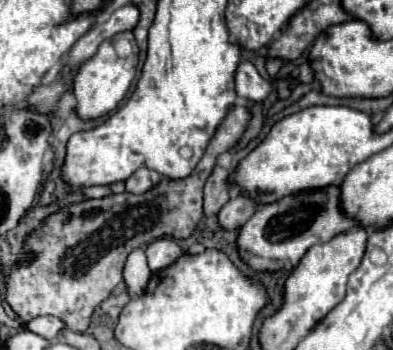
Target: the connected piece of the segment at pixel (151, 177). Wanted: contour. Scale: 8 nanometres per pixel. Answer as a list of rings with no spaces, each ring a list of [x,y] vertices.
[[[142,167],[142,169],[134,171],[126,179],[126,191],[130,191],[130,193],[142,193],[142,191],[148,191],[158,181],[160,181],[160,175],[156,171]]]

